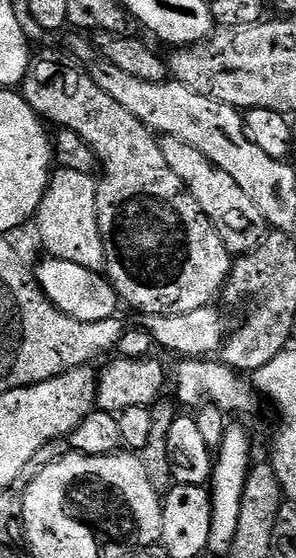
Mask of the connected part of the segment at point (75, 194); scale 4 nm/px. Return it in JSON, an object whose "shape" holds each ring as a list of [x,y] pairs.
{"shape":[[[65,167],[56,168],[41,198],[36,223],[43,245],[52,258],[71,261],[97,274],[104,272],[106,257],[98,227],[97,182],[93,175]]]}

